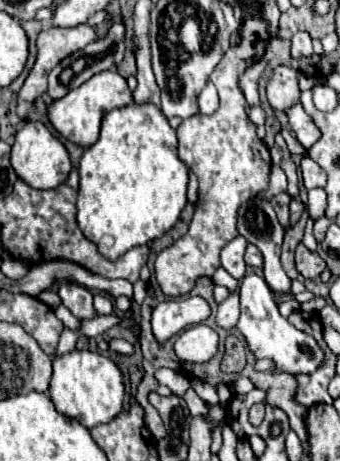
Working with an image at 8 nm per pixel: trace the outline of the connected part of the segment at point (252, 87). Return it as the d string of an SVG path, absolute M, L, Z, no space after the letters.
M259 60L251 68L247 68L239 80L249 106L259 106L259 78L265 68L267 68L267 60Z

